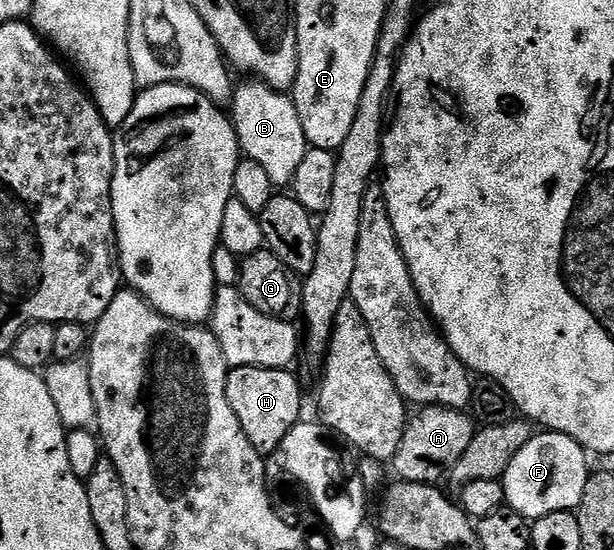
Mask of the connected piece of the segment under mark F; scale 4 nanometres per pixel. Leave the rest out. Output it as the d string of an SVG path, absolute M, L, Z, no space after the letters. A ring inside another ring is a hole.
M538 432L523 451L511 459L503 478L505 505L520 517L536 519L552 513L568 513L579 507L591 472L590 458L582 445L562 433ZM586 457L586 458L585 458Z

